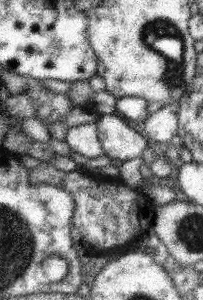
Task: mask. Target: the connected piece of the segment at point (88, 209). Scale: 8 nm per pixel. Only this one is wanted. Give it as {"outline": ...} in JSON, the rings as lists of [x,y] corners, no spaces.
{"outline":[[[45,161],[29,169],[27,175],[37,186],[56,187],[73,195],[73,224],[81,236],[82,247],[89,248],[95,255],[105,253],[103,250],[107,248],[119,248],[121,244],[129,242],[129,238],[137,236],[139,232],[145,232],[151,226],[153,204],[145,196],[141,196],[141,193],[137,194],[123,184],[95,182],[80,174],[79,170],[62,172]]]}

